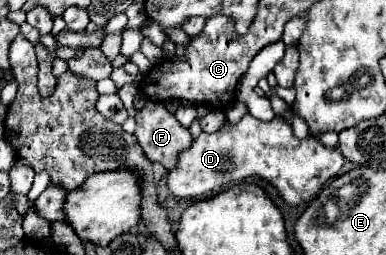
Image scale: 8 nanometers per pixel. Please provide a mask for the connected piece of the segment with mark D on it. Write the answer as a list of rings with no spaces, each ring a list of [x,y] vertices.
[[[243,117],[237,125],[225,123],[219,131],[193,137],[193,145],[177,157],[177,165],[167,175],[169,191],[179,199],[207,199],[227,185],[259,177],[271,183],[287,205],[301,205],[319,195],[327,181],[335,179],[345,159],[339,149],[329,149],[317,137],[297,139],[291,125],[281,117],[265,123],[255,117]]]

